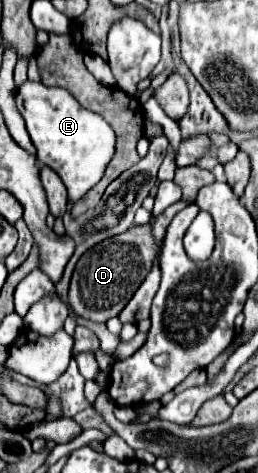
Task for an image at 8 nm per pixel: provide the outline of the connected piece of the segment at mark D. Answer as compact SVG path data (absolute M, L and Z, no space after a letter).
M150 225L130 227L126 233L94 245L78 259L74 267L68 289L68 305L78 317L94 323L106 323L110 317L116 317L126 307L126 303L150 271L154 257L156 245L150 235Z

